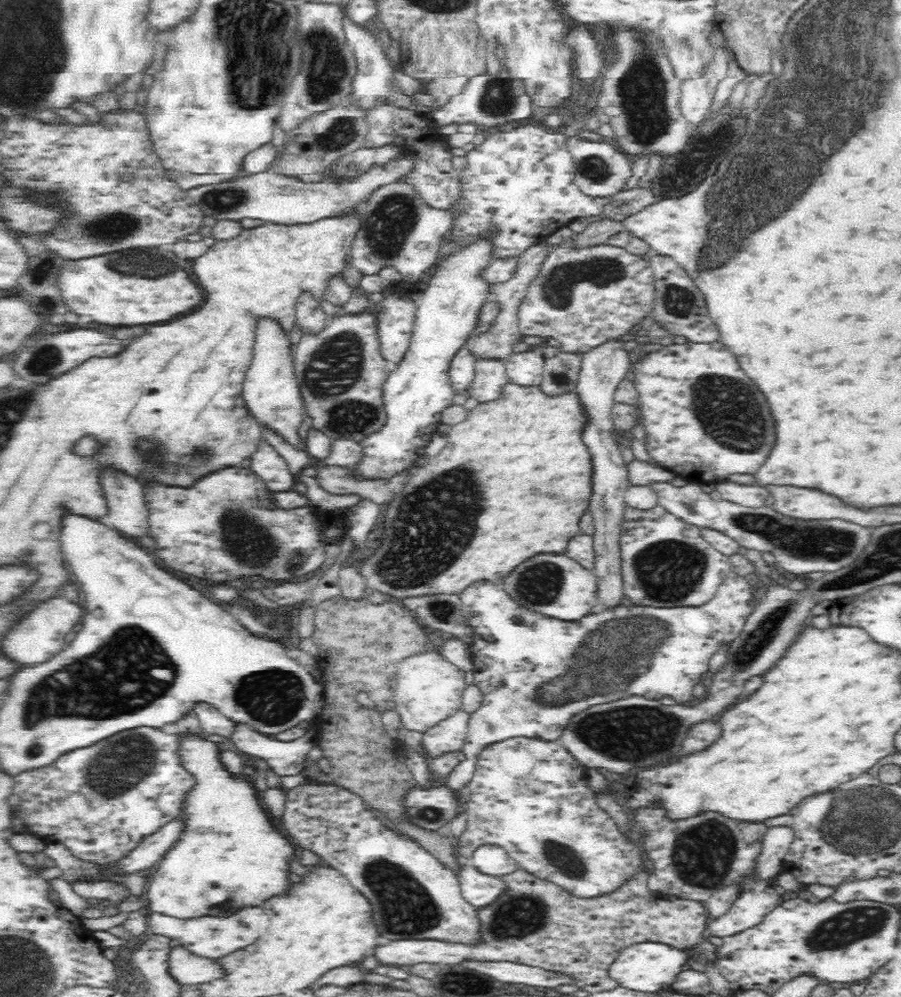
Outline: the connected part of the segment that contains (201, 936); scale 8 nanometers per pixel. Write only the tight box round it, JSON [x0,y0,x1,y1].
[146,906,266,959]

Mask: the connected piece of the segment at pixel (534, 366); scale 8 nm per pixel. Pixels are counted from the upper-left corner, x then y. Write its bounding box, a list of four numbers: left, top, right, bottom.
[502,348,543,387]

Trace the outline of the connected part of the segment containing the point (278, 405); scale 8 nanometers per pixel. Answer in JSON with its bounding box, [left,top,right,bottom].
[239,320,306,452]

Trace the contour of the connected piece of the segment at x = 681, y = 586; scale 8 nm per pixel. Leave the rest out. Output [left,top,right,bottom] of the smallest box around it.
[617,504,731,608]

